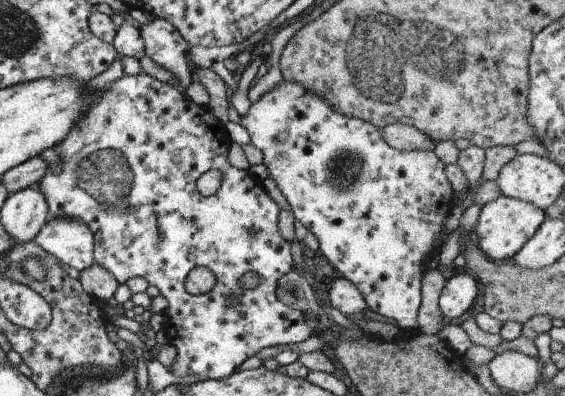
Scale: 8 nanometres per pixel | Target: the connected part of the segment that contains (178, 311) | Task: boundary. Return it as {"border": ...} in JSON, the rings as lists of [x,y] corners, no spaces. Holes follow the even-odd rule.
{"border":[[[154,18],[148,25],[140,26],[140,35],[144,39],[144,45],[146,45],[146,55],[162,69],[170,71],[176,79],[176,83],[162,83],[159,77],[148,75],[146,72],[140,73],[140,75],[129,76],[124,74],[119,80],[116,80],[109,87],[105,87],[102,90],[102,95],[98,99],[94,99],[88,107],[88,111],[78,119],[78,123],[70,129],[68,137],[64,137],[62,141],[54,148],[57,155],[59,156],[59,163],[62,166],[62,171],[58,175],[54,175],[51,172],[46,173],[44,179],[40,180],[38,184],[42,195],[46,197],[46,203],[48,203],[50,218],[53,217],[70,217],[70,219],[80,219],[84,221],[90,231],[92,231],[94,239],[93,256],[95,263],[102,265],[106,271],[110,271],[116,278],[119,284],[125,284],[128,279],[132,277],[144,277],[148,282],[148,285],[154,285],[160,291],[162,295],[168,301],[168,307],[164,310],[167,321],[168,337],[170,338],[170,344],[176,347],[176,357],[174,358],[173,364],[170,367],[170,371],[176,375],[176,377],[185,377],[188,375],[197,375],[202,380],[219,380],[226,379],[230,375],[239,371],[239,367],[244,361],[256,353],[260,353],[266,347],[274,347],[275,345],[294,345],[294,343],[302,343],[306,341],[308,337],[312,336],[312,329],[308,327],[308,323],[304,321],[304,314],[301,311],[296,311],[284,305],[277,296],[278,281],[284,275],[292,270],[292,254],[290,253],[290,244],[278,231],[278,215],[280,214],[280,208],[270,195],[264,190],[264,186],[261,180],[258,180],[250,171],[244,171],[230,165],[228,161],[228,152],[230,151],[231,140],[229,139],[228,131],[226,131],[225,124],[222,123],[217,117],[212,115],[212,112],[206,106],[197,105],[191,98],[186,94],[186,89],[190,83],[195,79],[193,72],[192,63],[188,57],[188,45],[178,29],[165,19]],[[217,169],[221,172],[222,181],[220,188],[214,195],[205,197],[196,188],[196,181],[200,178],[200,175],[212,170]],[[193,267],[208,267],[214,277],[216,277],[216,285],[212,291],[208,291],[202,295],[190,295],[186,291],[185,283],[188,273],[192,271]],[[244,273],[258,273],[260,275],[260,285],[255,289],[242,289],[240,287],[240,279]],[[230,295],[236,295],[240,299],[238,305],[226,305],[226,299]]]}

